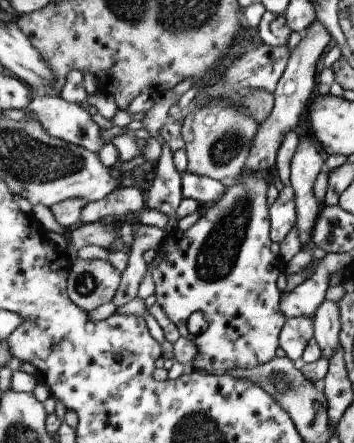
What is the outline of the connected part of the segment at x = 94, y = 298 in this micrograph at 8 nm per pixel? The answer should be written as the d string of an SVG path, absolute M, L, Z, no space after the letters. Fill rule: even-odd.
M81 260L70 263L66 295L82 311L88 312L108 303L120 283L120 274L106 260Z

